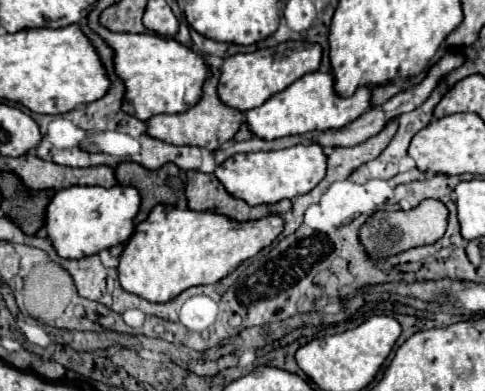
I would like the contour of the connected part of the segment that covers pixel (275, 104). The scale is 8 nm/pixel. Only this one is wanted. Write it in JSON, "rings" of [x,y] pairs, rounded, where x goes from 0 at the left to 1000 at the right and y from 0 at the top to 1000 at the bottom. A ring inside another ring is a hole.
{"rings":[[[643,184],[598,215],[590,230],[553,251],[540,271],[507,281],[503,307],[515,338],[540,358],[569,358],[606,343],[631,343],[643,332],[680,332],[705,327],[730,312],[763,276],[763,225],[746,220],[726,246],[701,251],[689,235],[689,199],[680,184]]]}

